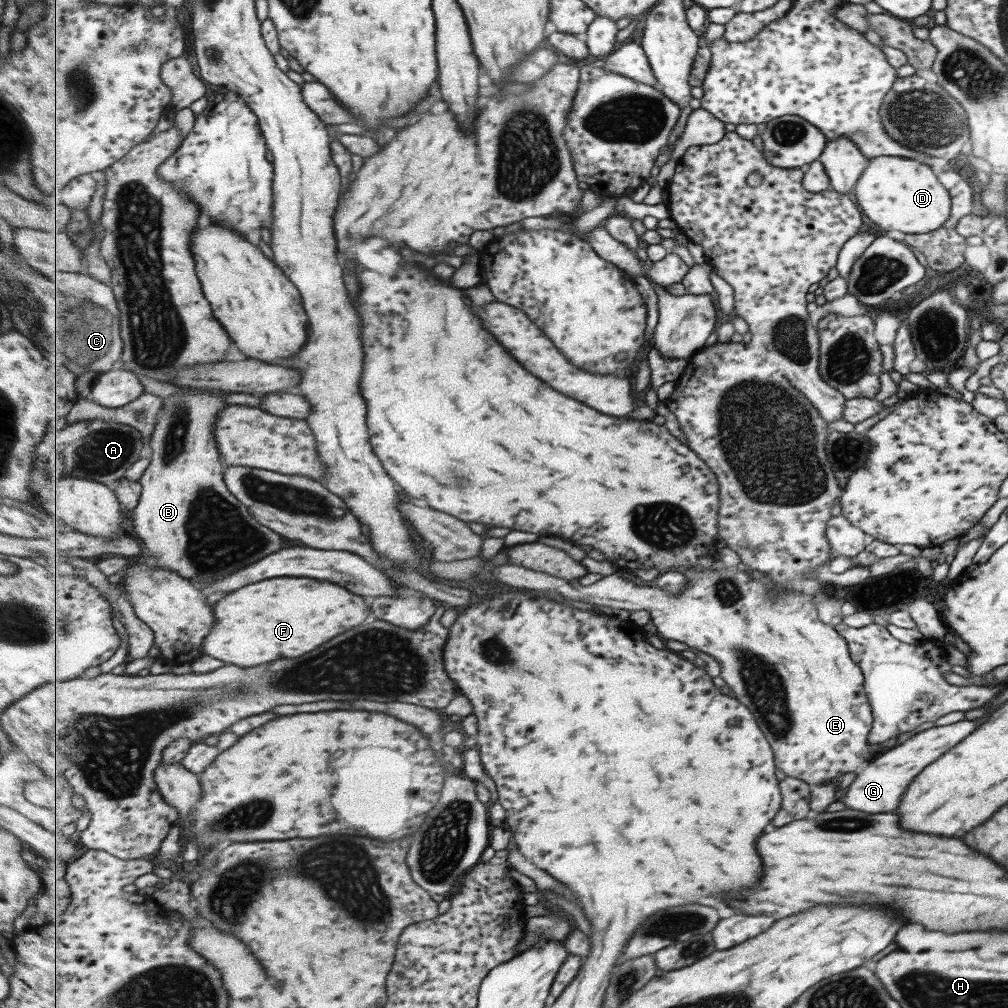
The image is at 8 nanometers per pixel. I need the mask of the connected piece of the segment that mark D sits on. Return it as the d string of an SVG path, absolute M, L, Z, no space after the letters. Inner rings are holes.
M878 156L872 158L859 182L853 188L861 212L881 230L899 230L905 234L923 234L939 228L950 213L948 190L937 181L937 177L925 164L900 156Z

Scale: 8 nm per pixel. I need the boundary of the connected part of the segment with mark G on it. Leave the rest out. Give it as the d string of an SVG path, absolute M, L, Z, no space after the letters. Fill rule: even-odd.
M962 719L943 726L932 726L921 729L911 735L906 741L895 745L885 752L880 752L877 760L873 764L867 764L867 768L855 776L855 780L847 787L845 795L837 798L851 810L861 810L861 812L891 812L897 808L907 784L911 778L915 778L927 764L931 764L935 758L939 758L943 752L959 744L967 734L971 734L981 720Z

